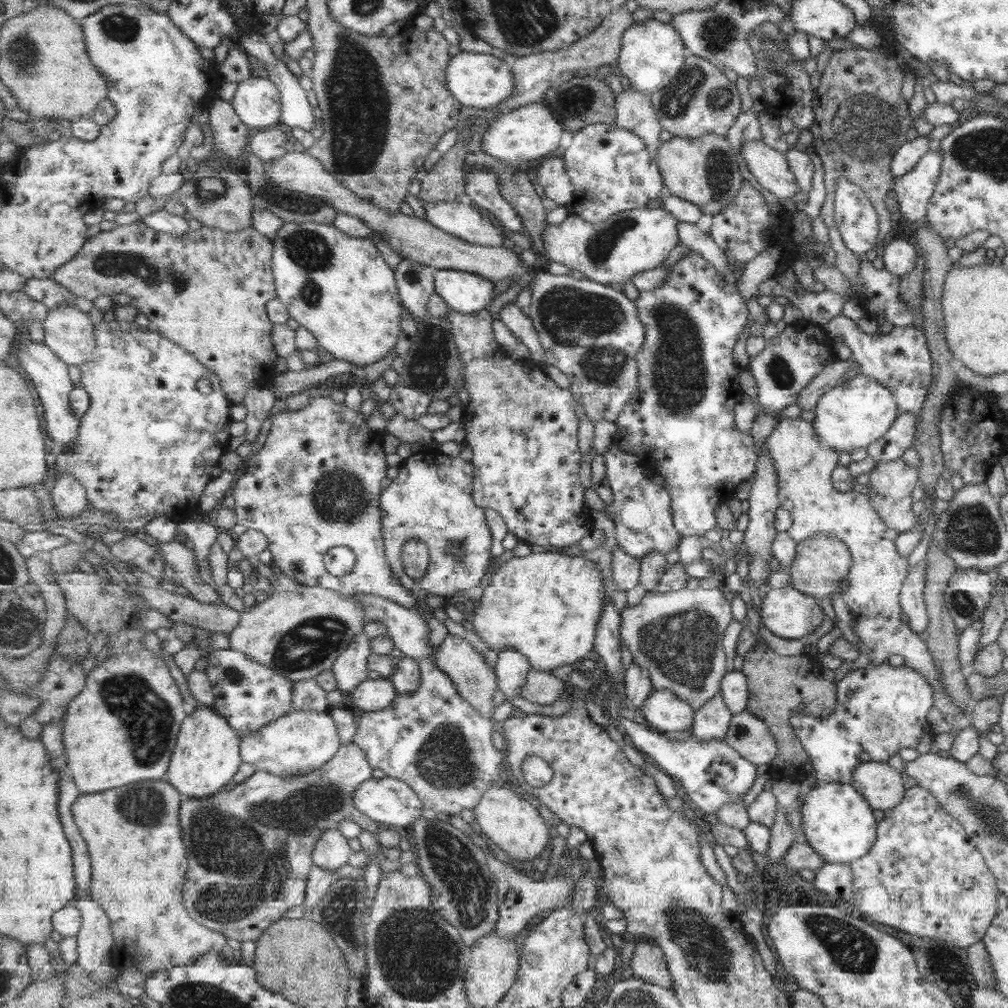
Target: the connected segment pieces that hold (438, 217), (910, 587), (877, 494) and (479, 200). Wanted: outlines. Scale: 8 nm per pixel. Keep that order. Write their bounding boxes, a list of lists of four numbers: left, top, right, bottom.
[[422,202,505,248],[899,559,928,635],[862,457,918,534],[465,167,526,233]]

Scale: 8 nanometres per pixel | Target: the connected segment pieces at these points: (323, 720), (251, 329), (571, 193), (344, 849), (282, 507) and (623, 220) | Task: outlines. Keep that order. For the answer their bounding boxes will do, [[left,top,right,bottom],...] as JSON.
[[241,708,344,776],[52,220,279,404],[536,155,576,205],[313,828,354,871],[228,389,421,616],[542,206,681,288]]

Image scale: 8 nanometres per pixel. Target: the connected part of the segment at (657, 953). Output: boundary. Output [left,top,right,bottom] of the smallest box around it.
[629,941,673,989]

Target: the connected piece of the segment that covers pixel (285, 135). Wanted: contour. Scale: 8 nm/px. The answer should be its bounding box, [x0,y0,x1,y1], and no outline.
[249,126,291,164]

